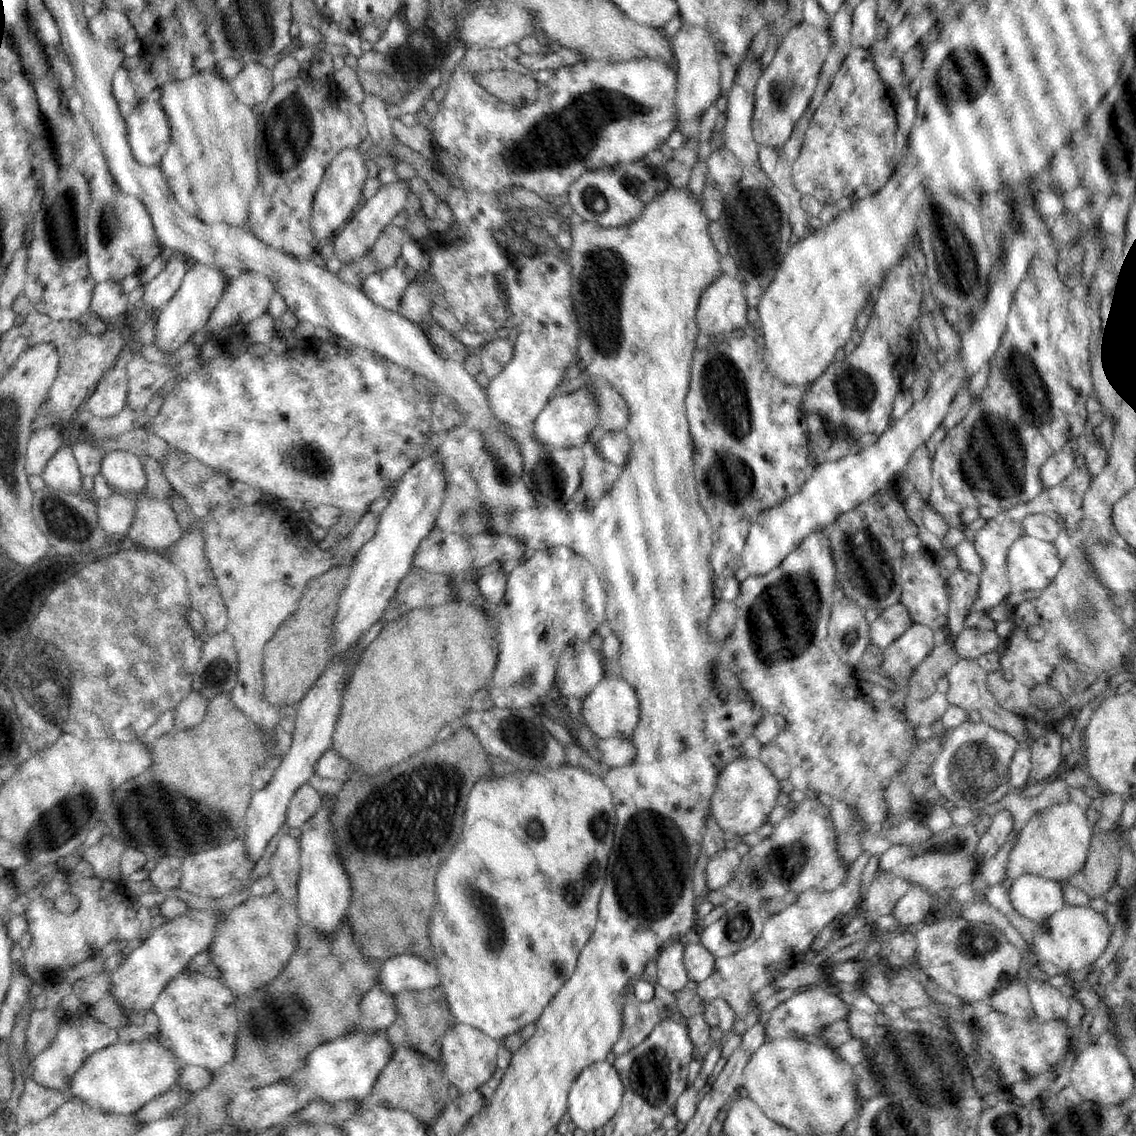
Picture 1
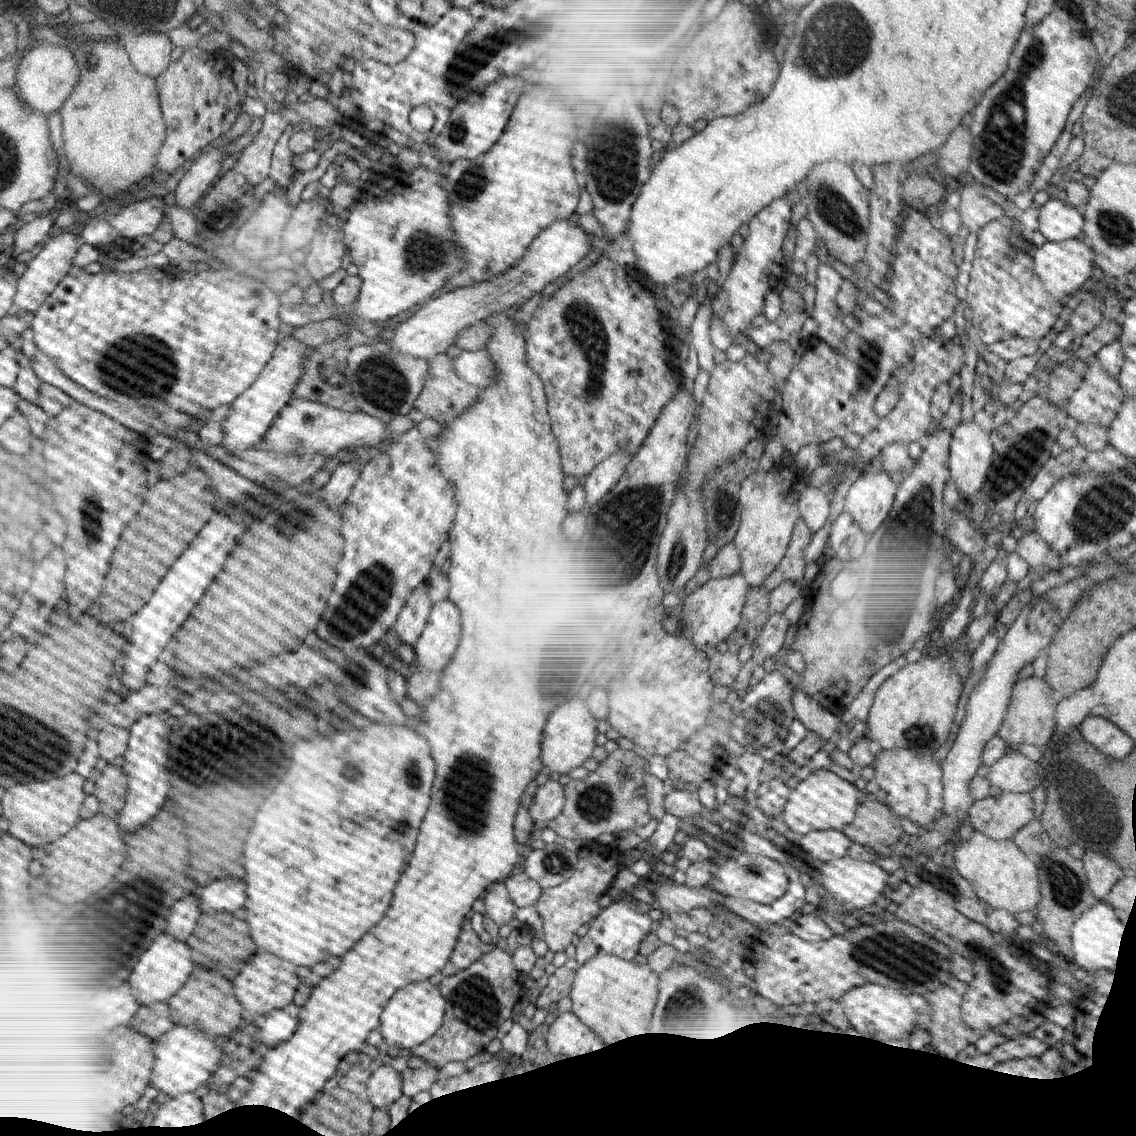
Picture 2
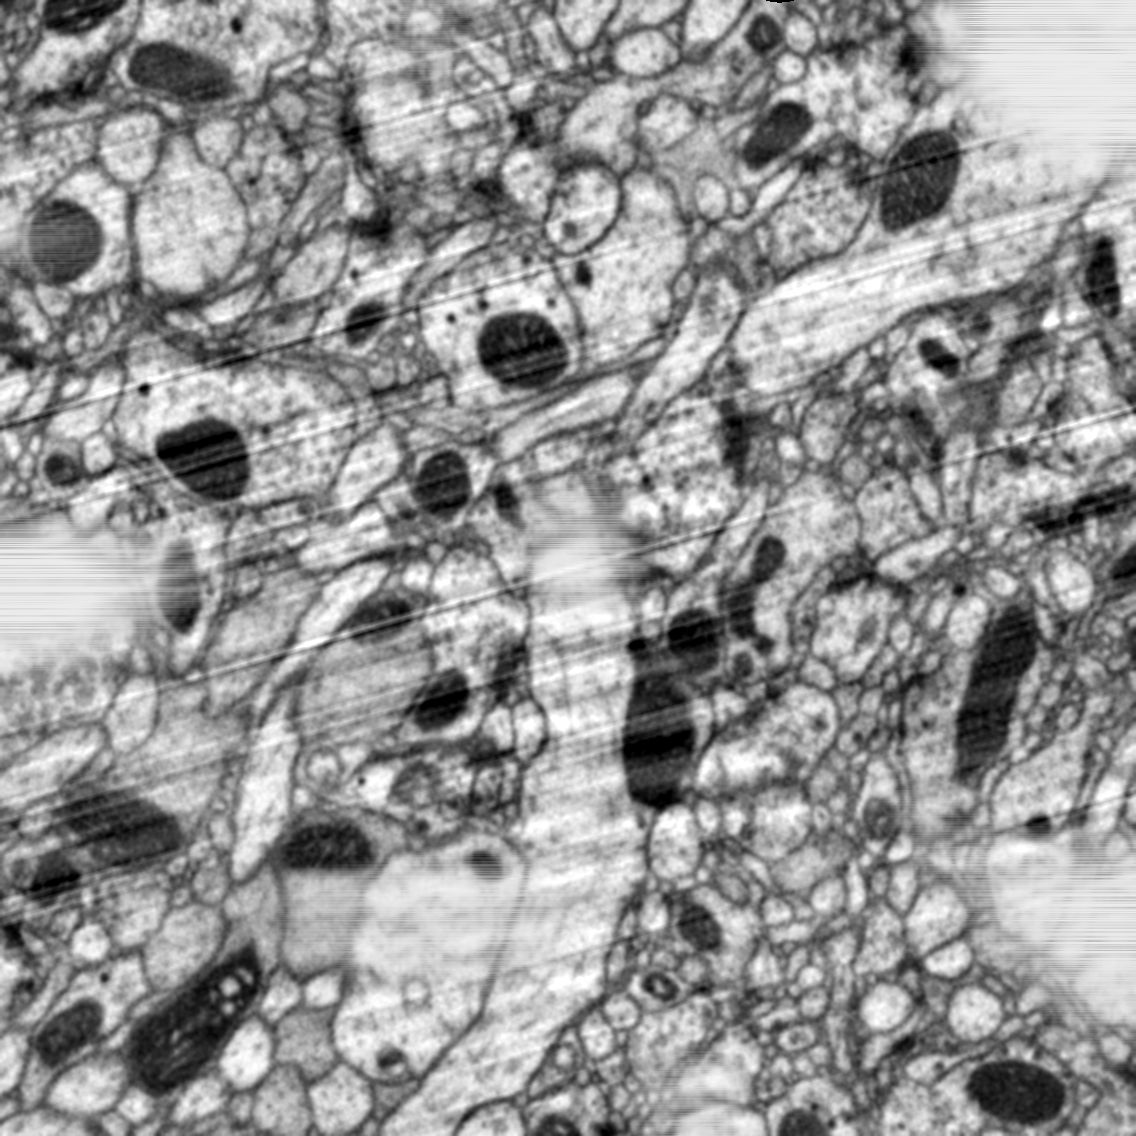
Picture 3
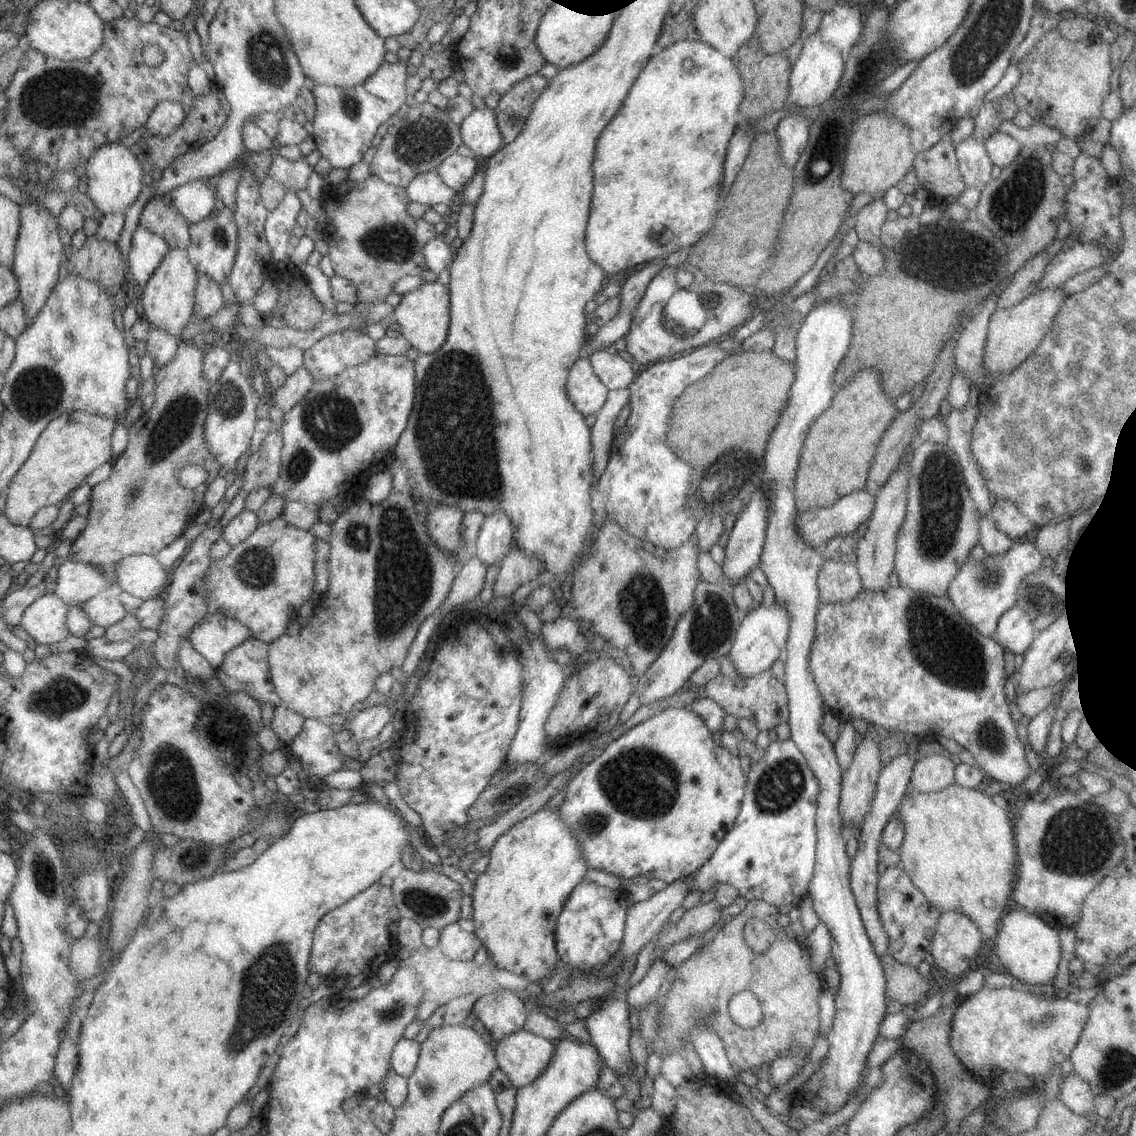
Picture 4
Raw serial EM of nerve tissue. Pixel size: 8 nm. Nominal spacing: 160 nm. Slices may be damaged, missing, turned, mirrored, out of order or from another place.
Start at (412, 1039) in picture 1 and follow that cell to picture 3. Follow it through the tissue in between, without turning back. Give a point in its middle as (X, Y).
(303, 1038)

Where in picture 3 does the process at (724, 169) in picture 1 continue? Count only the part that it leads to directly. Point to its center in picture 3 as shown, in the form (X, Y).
(710, 196)

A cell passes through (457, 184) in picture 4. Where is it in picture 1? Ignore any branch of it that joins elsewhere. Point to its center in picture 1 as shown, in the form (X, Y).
(698, 961)

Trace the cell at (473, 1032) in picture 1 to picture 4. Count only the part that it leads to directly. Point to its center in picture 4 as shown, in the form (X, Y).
(725, 15)

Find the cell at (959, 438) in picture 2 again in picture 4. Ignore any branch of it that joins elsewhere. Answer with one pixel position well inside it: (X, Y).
(44, 619)

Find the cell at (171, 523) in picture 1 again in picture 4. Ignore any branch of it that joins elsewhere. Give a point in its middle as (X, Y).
(1005, 518)

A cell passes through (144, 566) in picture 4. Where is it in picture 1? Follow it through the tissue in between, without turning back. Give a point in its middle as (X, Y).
(1033, 563)

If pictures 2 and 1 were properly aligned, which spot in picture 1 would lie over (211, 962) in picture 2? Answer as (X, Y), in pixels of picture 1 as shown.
(426, 1034)

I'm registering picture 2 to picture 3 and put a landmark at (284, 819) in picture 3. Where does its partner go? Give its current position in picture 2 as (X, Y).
(197, 726)

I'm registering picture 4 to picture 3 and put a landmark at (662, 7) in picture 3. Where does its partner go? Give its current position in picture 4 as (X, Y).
(529, 1107)

